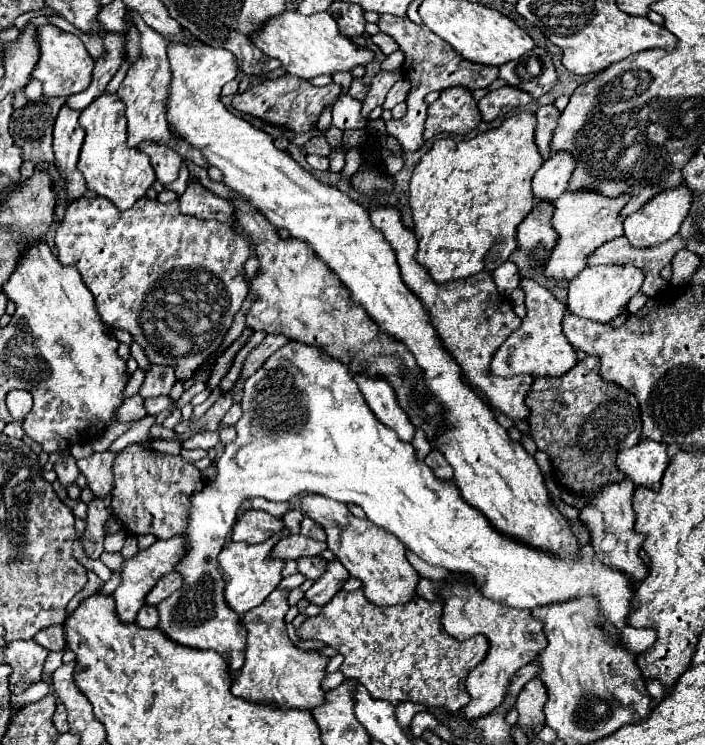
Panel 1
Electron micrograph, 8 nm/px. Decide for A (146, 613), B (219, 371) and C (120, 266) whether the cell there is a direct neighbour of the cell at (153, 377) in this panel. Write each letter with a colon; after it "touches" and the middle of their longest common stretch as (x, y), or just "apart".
A: apart
B: apart
C: touches (166, 365)

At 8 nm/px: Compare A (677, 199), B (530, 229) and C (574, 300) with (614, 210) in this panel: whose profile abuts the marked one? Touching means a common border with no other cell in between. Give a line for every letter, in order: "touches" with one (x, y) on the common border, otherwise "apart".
A: touches (623, 226)
B: touches (552, 226)
C: touches (577, 273)

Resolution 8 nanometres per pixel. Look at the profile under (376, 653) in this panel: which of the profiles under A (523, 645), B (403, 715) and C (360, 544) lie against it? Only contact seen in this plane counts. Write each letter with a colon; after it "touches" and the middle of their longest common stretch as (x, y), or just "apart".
A: touches (464, 641)
B: touches (411, 702)
C: touches (385, 605)

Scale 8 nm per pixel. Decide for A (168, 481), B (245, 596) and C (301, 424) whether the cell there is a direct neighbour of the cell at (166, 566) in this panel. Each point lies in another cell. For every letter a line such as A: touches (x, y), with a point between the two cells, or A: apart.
A: touches (169, 537)
B: apart
C: touches (185, 551)

